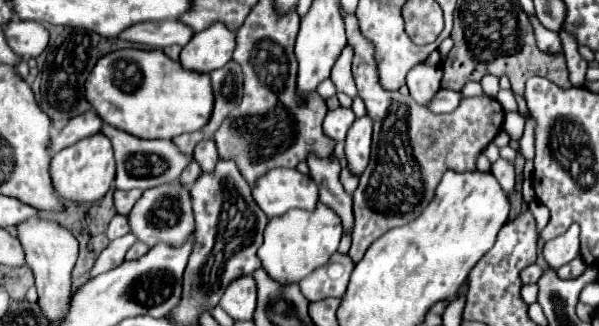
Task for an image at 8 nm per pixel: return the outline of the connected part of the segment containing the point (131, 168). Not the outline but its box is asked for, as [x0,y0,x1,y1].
[100,125,190,189]

